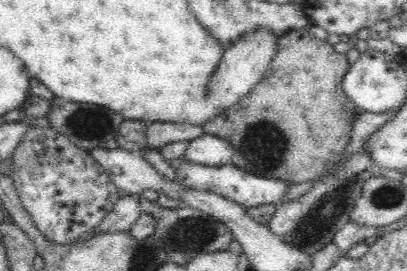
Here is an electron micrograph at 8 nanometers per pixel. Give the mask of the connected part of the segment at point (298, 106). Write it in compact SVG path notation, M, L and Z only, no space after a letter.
M306 27L289 30L275 38L275 55L259 83L235 105L205 123L202 129L204 134L217 135L231 142L234 147L232 163L235 166L259 177L280 179L291 185L311 181L333 167L349 143L350 132L359 113L341 87L343 75L351 65L345 53L335 52L332 44L314 38Z

